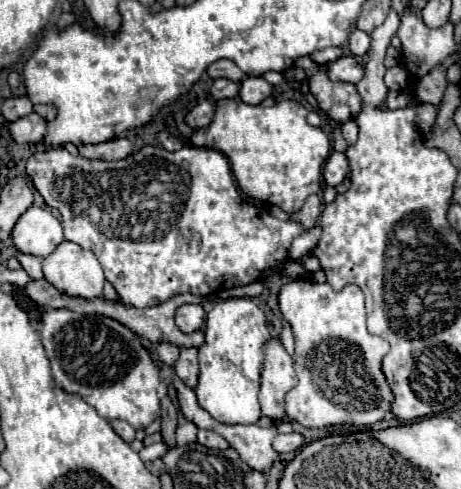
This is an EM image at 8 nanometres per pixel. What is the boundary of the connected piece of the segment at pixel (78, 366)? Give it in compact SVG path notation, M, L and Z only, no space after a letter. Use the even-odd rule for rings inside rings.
M49 309L41 317L39 335L51 361L55 383L67 393L81 395L103 419L123 419L135 429L145 429L159 417L159 365L131 329L97 313Z

